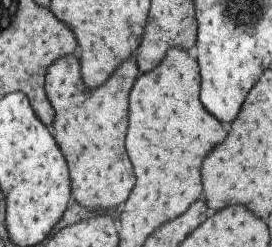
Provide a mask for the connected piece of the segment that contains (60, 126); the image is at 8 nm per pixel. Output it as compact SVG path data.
M74 56L54 60L44 74L45 95L54 108L52 136L68 164L70 196L84 208L114 208L124 202L134 184L132 166L126 158L122 140L126 132L126 96L136 76L136 64L124 60L100 88L86 90Z

